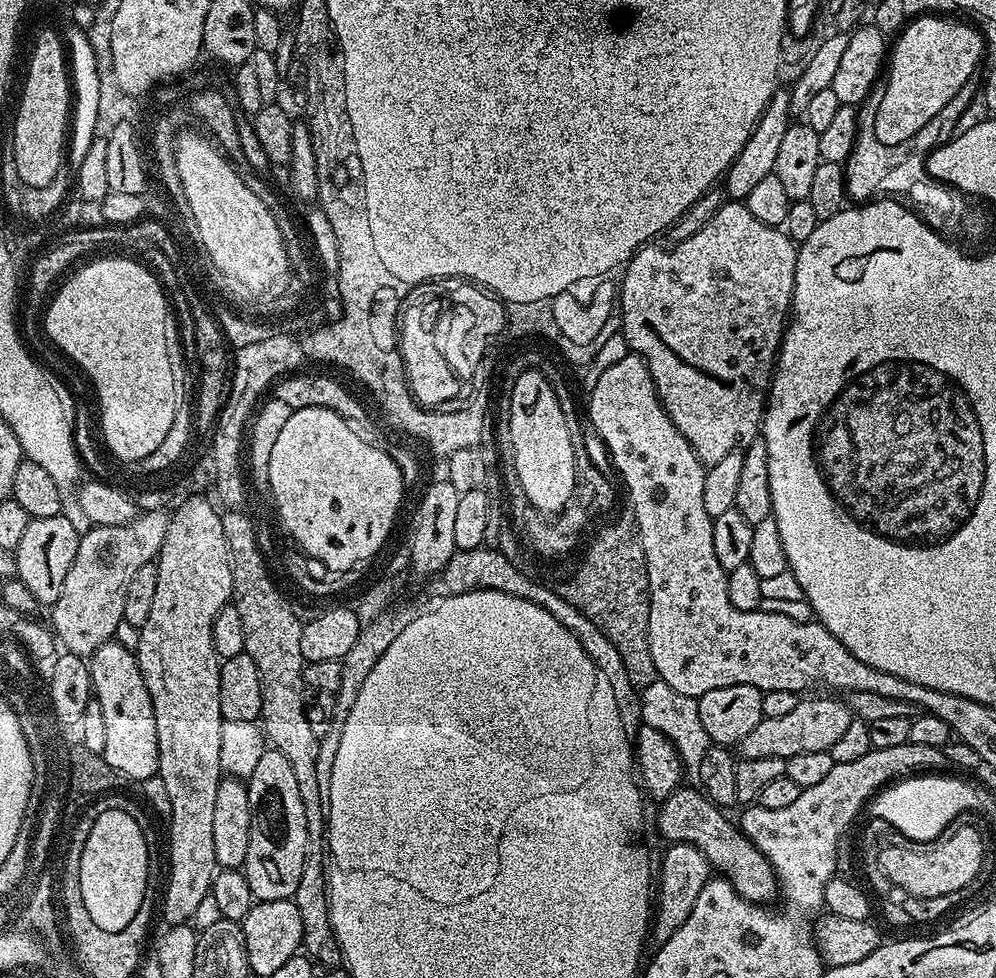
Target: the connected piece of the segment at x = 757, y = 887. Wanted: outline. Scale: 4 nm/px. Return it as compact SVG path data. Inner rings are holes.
M678 787L674 794L667 796L659 805L660 813L656 816L656 824L665 836L665 841L698 846L698 850L706 854L713 869L732 883L739 896L751 904L767 905L768 899L778 892L776 871L772 869L772 864L759 852L753 840L748 839L733 821L731 824L719 812L721 809L703 791L693 788Z

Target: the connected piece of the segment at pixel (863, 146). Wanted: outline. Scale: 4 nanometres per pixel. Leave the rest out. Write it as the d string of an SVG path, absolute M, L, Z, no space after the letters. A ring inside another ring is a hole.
M964 84L964 92L960 92L960 96L956 96L956 100L952 100L952 104L948 104L948 108L944 108L944 112L940 112L940 116L936 116L936 120L932 120L932 124L928 124L928 128L924 128L924 132L920 132L916 140L908 140L908 144L900 144L900 148L884 148L884 144L876 144L876 136L872 136L872 116L865 111L860 118L860 129L856 135L854 150L843 165L844 181L849 197L853 201L863 202L866 198L875 196L878 186L886 183L884 176L893 166L898 166L905 158L927 156L941 141L951 137L958 122L958 114L966 110L966 106L977 95L977 92L978 84Z

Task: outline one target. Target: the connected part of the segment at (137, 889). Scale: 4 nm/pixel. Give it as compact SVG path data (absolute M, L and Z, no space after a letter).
M107 812L99 814L94 826L90 826L90 834L80 851L80 889L82 902L86 902L86 910L94 923L102 926L102 930L119 930L120 924L130 924L134 914L138 913L136 904L146 904L148 892L148 860L149 837L144 837L140 829L141 821L130 814Z

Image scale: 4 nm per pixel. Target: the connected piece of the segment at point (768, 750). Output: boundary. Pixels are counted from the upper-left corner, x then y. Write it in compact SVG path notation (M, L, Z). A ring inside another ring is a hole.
M820 694L817 700L797 699L794 710L782 714L782 718L764 718L750 730L738 745L738 752L745 760L750 758L782 758L789 760L794 754L814 754L815 752L831 752L834 742L852 725L854 715L852 709L842 699L831 700L831 695Z

